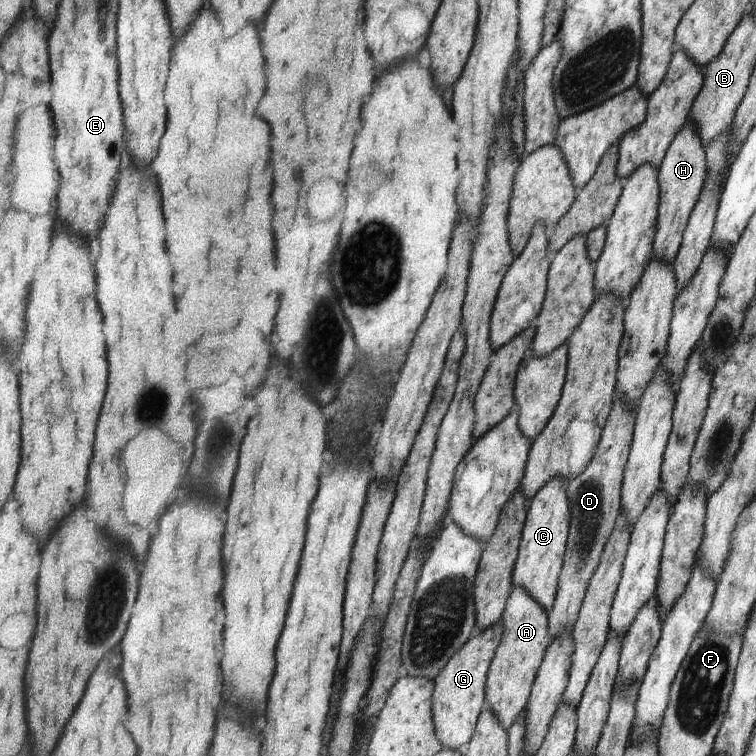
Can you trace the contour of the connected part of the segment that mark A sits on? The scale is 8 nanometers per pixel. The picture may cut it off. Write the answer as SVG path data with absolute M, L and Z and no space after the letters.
M519 586L512 588L509 593L499 622L503 624L504 634L488 668L484 704L494 712L500 725L507 731L524 710L530 686L550 638L547 636L547 613Z

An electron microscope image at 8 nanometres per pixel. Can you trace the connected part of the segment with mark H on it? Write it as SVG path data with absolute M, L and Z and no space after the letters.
M685 119L679 132L669 143L657 169L657 223L654 227L653 242L651 242L651 260L671 264L682 239L682 232L691 214L697 197L703 188L707 172L704 148L700 136L697 136L693 122Z

